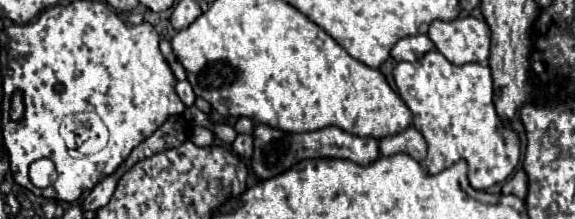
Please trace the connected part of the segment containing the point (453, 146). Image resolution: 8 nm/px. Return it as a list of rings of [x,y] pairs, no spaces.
[[[433,49],[413,63],[401,61],[399,65],[395,65],[393,77],[395,77],[395,85],[399,89],[401,99],[413,113],[413,119],[415,119],[413,125],[423,133],[429,145],[429,153],[423,165],[431,175],[441,173],[443,169],[451,167],[459,159],[465,159],[469,165],[471,185],[475,189],[487,189],[495,183],[503,183],[513,173],[513,169],[519,163],[521,143],[519,143],[519,135],[511,127],[503,125],[501,117],[493,107],[493,79],[491,79],[491,69],[487,65],[481,65],[481,63],[453,65],[439,51]]]

